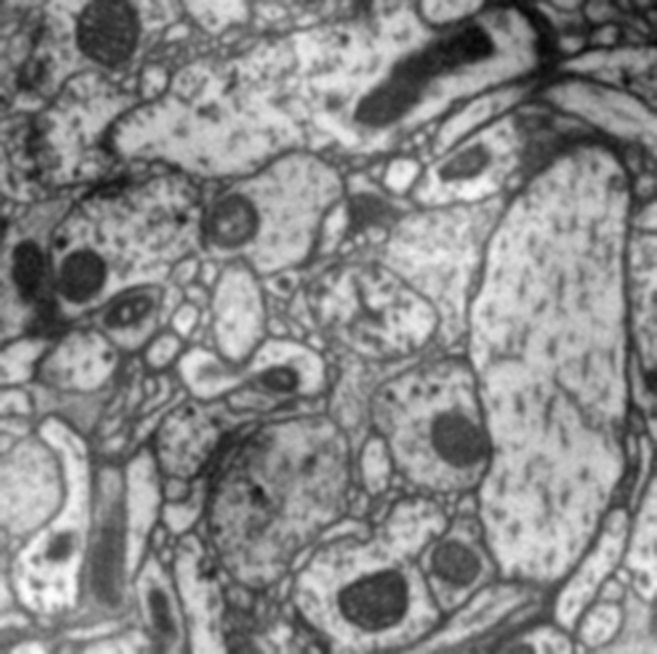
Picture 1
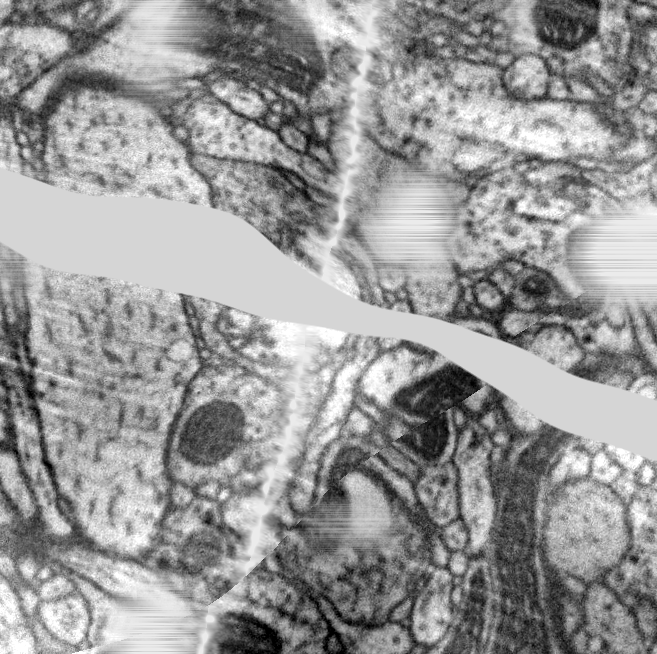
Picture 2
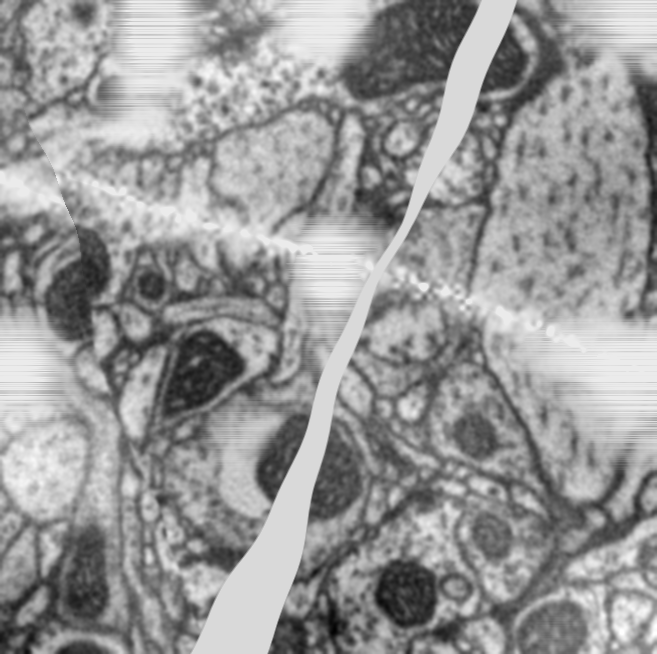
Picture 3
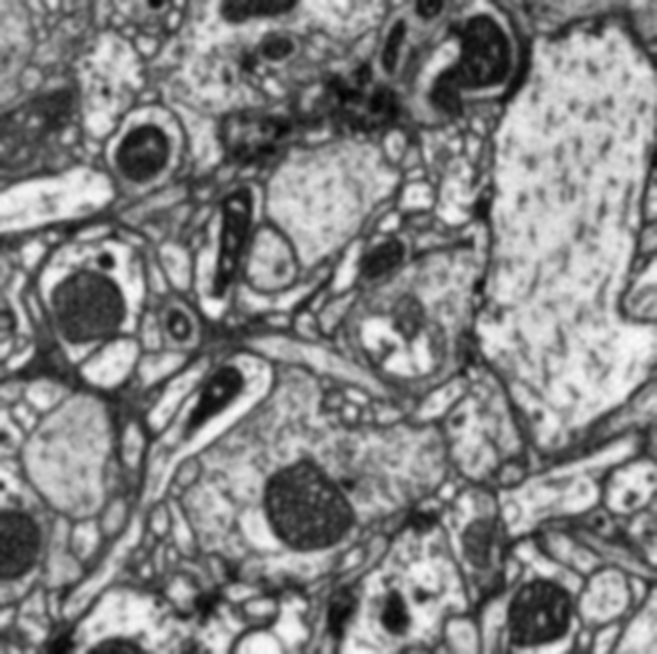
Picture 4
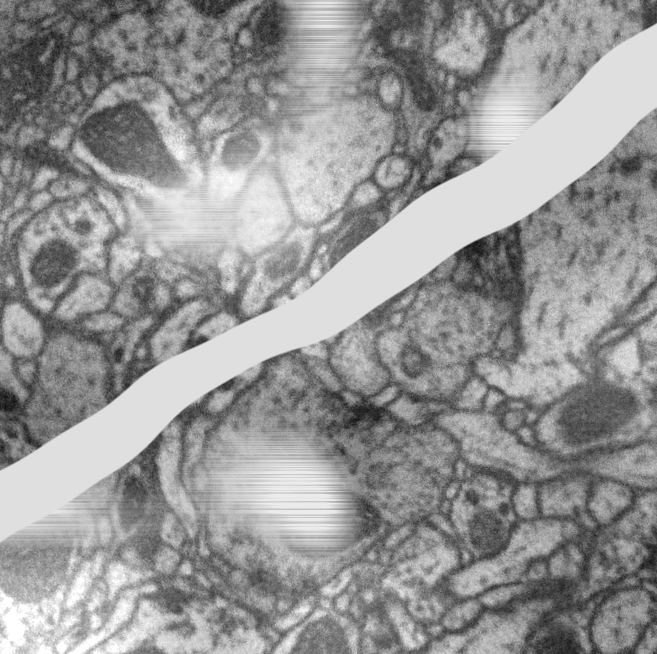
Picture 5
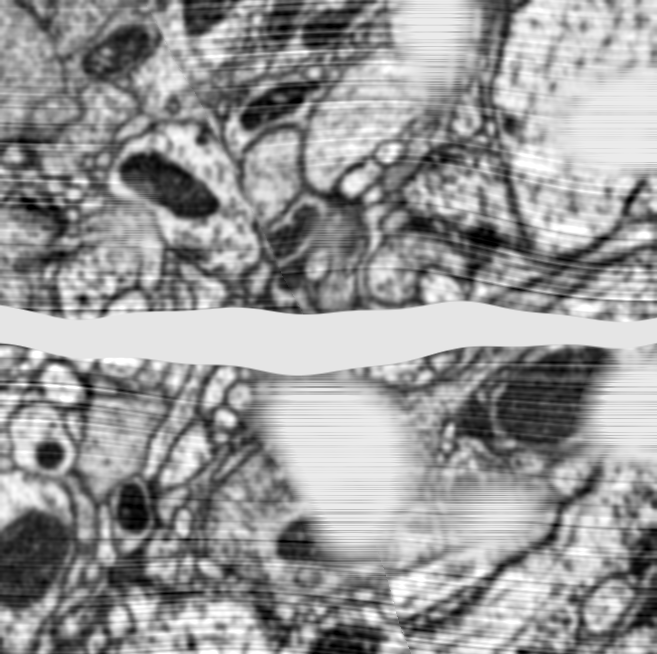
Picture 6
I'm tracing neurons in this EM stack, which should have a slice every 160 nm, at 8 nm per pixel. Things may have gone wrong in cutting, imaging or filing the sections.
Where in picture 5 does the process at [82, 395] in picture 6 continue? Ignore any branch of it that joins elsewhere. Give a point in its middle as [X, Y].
[23, 330]

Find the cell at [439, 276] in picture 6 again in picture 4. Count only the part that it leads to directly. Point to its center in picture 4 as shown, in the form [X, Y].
[572, 154]

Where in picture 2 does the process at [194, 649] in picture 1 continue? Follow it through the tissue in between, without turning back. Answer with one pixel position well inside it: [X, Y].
[431, 615]

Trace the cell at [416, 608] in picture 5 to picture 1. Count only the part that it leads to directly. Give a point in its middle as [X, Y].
[357, 595]

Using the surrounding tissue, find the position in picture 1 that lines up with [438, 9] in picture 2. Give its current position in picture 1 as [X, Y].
[238, 21]

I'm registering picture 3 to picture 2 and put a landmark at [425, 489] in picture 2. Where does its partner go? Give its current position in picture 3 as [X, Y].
[191, 427]

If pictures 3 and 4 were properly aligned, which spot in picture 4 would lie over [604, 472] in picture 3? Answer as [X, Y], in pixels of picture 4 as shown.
[587, 464]

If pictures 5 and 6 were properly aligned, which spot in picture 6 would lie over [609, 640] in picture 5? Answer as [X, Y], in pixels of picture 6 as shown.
[588, 633]

